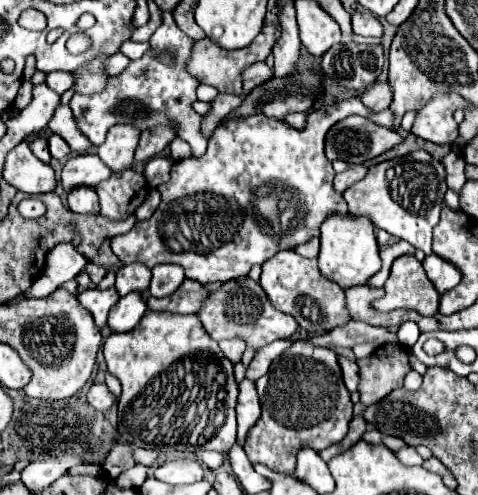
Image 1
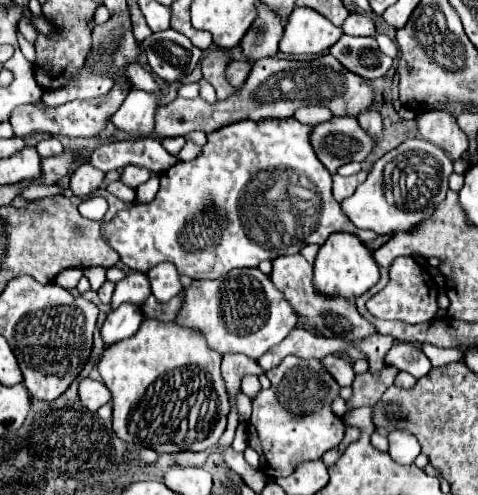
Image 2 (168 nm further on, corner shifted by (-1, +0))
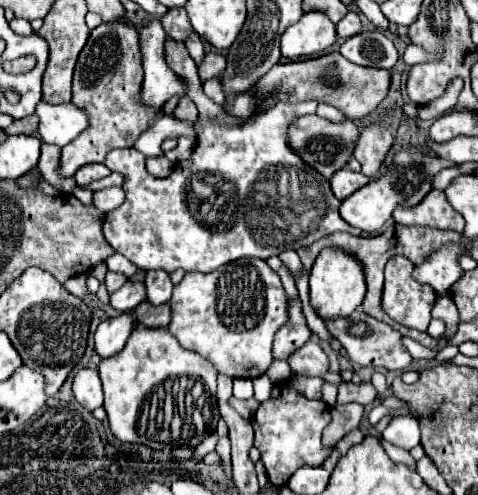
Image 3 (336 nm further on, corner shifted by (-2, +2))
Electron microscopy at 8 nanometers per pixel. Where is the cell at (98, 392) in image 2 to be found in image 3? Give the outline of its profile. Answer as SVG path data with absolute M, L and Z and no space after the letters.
M80 369L74 375L72 389L74 389L76 401L84 409L94 411L94 409L102 407L102 383L100 383L96 369Z

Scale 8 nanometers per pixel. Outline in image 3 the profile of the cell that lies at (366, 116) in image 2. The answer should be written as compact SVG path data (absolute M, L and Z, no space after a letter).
M372 123L360 133L360 139L354 147L354 157L362 163L362 173L366 177L376 177L392 147L392 141L390 131L382 123Z

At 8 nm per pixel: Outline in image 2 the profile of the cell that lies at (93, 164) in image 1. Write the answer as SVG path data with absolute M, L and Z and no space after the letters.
M145 137L137 141L117 141L111 145L97 147L91 153L89 163L103 173L109 173L127 165L141 165L141 167L149 167L151 171L163 173L169 167L173 167L177 159L163 149L161 141L153 137Z

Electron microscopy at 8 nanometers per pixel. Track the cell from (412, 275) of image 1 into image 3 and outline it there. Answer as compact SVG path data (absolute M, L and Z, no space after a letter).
M392 257L388 260L382 307L396 323L402 323L404 327L410 327L416 331L426 331L428 323L430 323L430 311L436 301L436 293L428 285L418 285L414 279L410 279L412 269L414 269L414 265L406 257Z

